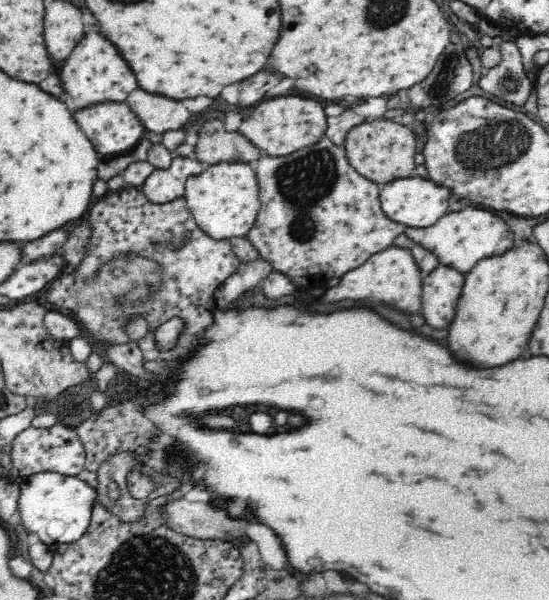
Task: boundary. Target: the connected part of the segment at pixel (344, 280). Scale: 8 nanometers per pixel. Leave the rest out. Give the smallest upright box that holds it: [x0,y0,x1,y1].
[320,245,422,313]

